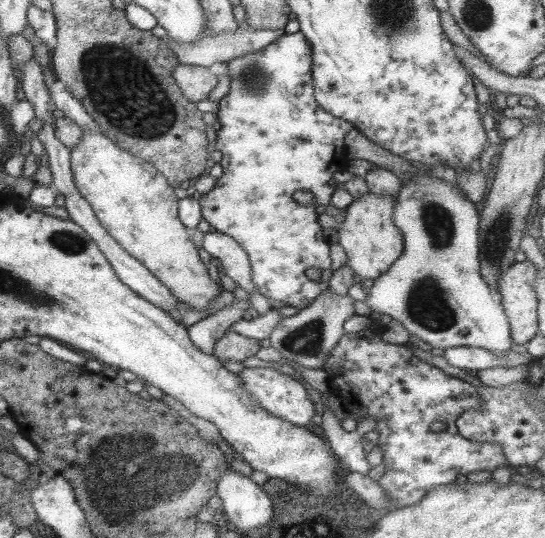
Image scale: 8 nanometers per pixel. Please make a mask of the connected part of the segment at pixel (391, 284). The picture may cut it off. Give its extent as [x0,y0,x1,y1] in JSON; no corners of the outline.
[364,170,511,356]

